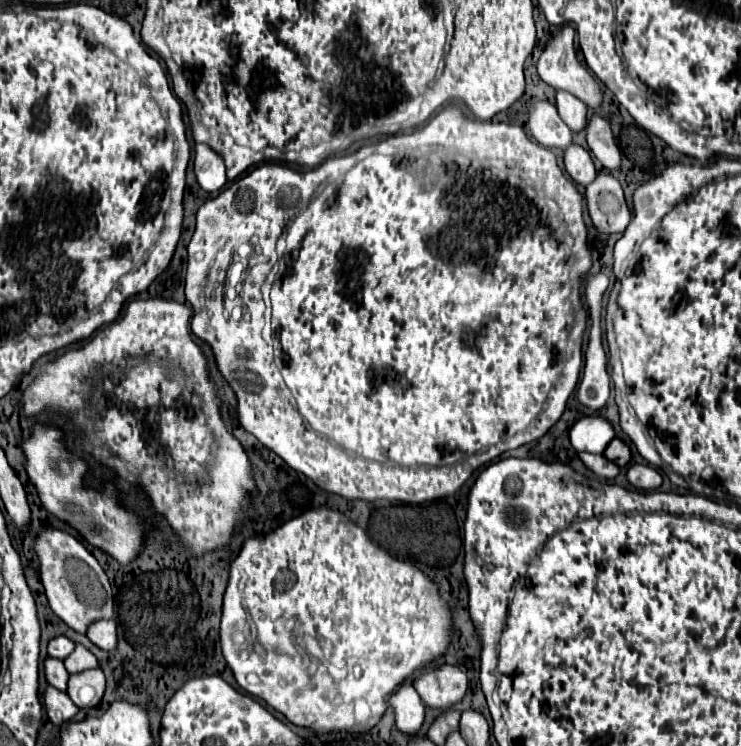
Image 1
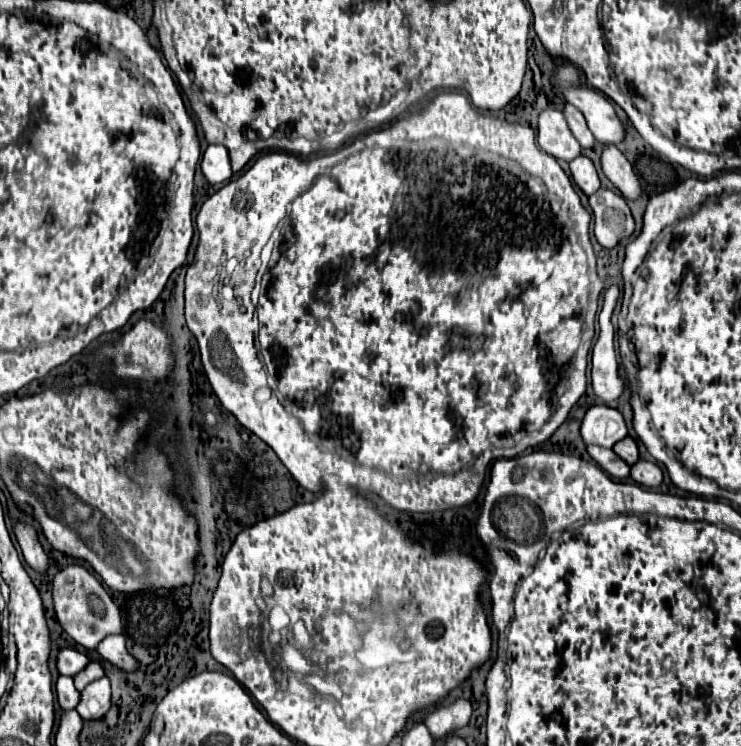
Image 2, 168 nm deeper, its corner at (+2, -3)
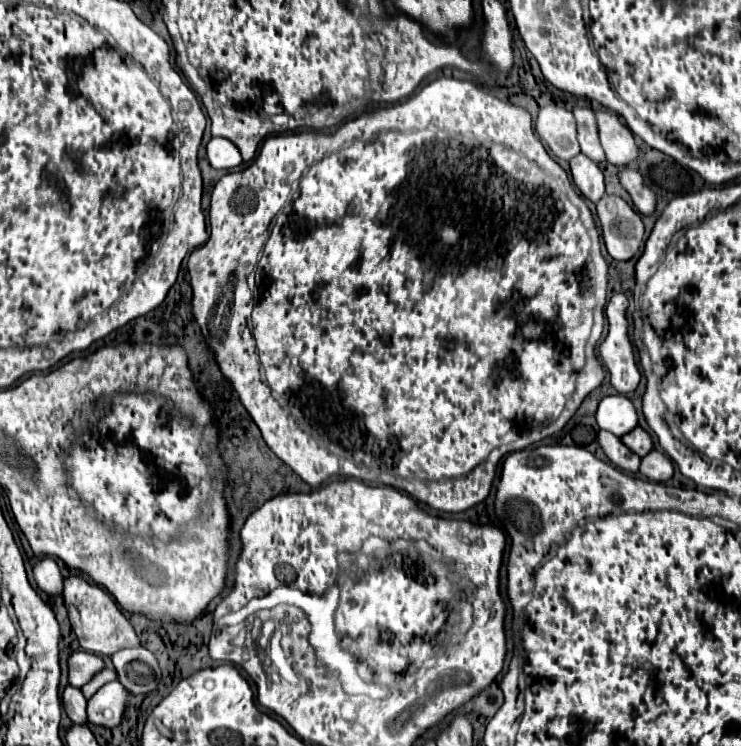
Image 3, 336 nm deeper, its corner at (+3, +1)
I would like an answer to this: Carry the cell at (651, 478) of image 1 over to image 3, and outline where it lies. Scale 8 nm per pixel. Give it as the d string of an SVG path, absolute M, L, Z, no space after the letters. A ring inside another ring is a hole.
M650 451L640 465L640 473L650 479L650 481L668 481L674 475L674 465L670 461L668 455L664 455L662 451Z

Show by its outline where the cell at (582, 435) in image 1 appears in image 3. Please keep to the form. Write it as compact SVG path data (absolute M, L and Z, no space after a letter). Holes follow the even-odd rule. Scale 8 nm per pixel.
M610 395L600 401L596 411L596 421L600 429L612 431L614 435L622 437L638 425L638 413L634 409L634 403L628 397Z

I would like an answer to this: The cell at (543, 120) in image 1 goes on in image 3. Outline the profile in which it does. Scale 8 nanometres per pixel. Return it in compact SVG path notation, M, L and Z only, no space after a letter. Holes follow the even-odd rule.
M556 105L540 109L536 119L536 133L558 159L570 161L580 153L576 141L576 121L574 115L566 109Z

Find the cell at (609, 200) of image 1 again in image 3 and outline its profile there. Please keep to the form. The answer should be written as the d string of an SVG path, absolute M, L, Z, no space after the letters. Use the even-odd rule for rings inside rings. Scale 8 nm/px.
M604 195L596 205L606 249L616 261L630 261L644 245L644 223L640 215L616 195Z

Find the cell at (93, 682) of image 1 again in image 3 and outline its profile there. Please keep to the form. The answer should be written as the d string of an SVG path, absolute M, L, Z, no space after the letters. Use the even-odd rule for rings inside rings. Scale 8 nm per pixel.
M112 681L104 685L88 701L88 721L94 725L114 729L122 723L128 703L130 703L130 693L118 681Z

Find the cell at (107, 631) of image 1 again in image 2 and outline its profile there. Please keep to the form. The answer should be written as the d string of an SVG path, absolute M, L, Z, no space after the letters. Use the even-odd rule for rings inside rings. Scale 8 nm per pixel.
M107 635L99 645L97 645L97 653L111 661L113 665L117 665L119 669L125 669L125 671L135 671L139 665L137 661L127 653L127 647L125 647L125 637L123 635Z

